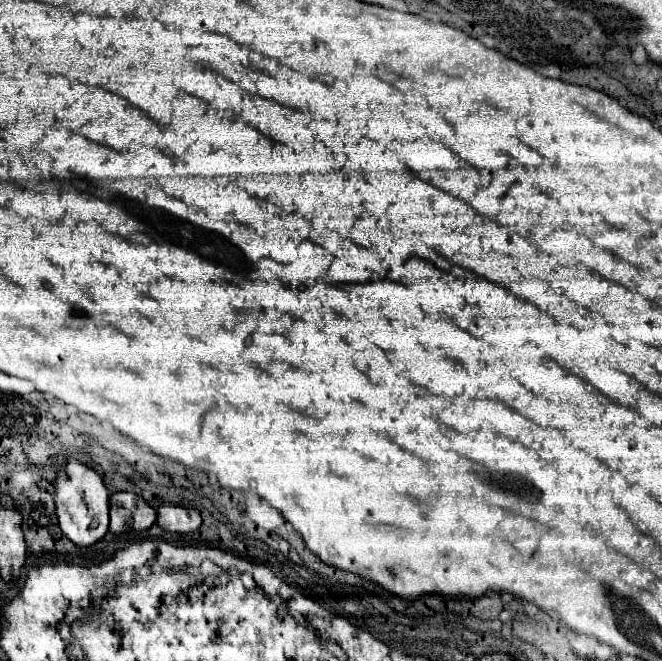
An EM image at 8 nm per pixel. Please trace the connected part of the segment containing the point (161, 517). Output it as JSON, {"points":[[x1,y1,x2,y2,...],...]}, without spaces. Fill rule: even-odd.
{"points":[[161,503,157,507,157,525,173,533,191,533,201,527,201,515,191,507,177,507]]}

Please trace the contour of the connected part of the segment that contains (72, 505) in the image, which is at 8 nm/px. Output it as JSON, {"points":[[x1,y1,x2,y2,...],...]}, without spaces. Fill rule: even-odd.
{"points":[[67,459,57,467,55,515,61,531,79,547,97,543,109,531,109,491,105,489,103,479,77,459]]}

